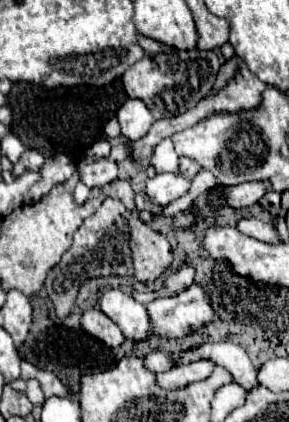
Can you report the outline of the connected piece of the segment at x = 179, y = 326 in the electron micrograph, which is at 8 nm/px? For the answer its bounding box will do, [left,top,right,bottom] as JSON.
[147,283,217,339]

